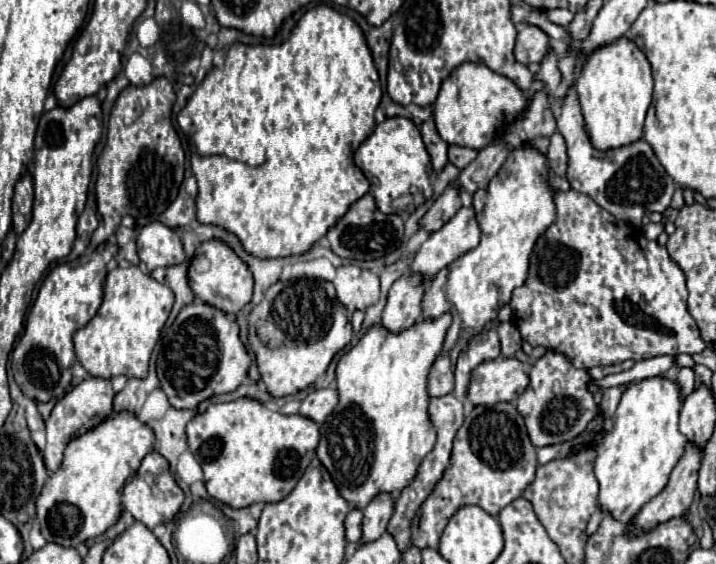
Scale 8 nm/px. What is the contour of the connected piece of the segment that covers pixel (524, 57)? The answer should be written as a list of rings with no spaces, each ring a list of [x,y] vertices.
[[[527,25],[525,29],[519,31],[515,45],[515,59],[519,63],[523,65],[541,63],[547,51],[549,51],[549,37],[545,31],[541,31],[535,25]]]

